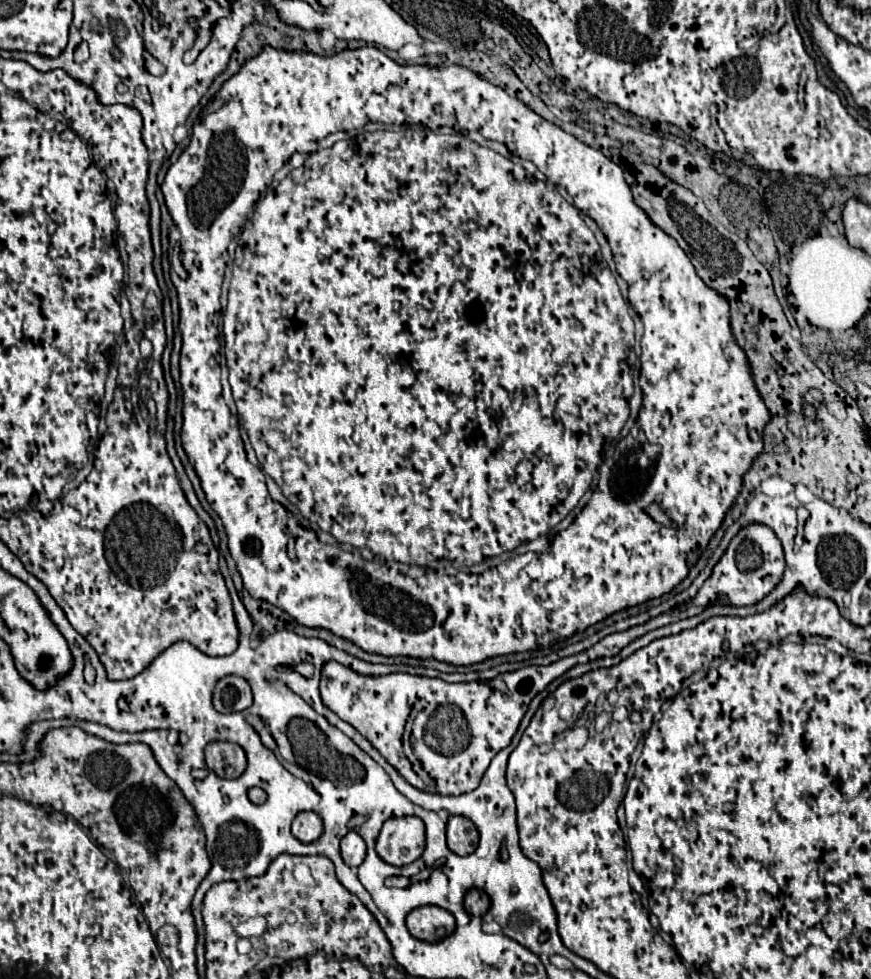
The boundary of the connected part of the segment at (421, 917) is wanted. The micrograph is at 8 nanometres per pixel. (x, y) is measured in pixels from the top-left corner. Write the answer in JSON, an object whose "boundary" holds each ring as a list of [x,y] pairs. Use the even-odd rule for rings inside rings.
{"boundary":[[[440,906],[414,908],[406,918],[406,926],[410,934],[426,942],[436,942],[450,936],[450,932],[454,932],[456,926],[454,922],[456,922],[454,916]]]}

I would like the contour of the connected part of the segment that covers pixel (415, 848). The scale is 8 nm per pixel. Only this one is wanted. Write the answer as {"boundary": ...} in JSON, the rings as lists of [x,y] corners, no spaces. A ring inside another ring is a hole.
{"boundary":[[[416,816],[384,822],[376,840],[378,856],[392,866],[406,866],[424,852],[424,822]]]}

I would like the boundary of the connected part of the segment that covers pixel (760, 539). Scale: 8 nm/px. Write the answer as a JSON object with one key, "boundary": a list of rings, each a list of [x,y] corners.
{"boundary":[[[752,524],[740,530],[738,536],[730,542],[730,548],[726,550],[724,558],[714,566],[712,576],[704,582],[696,598],[690,602],[690,608],[694,608],[696,614],[700,614],[712,604],[754,606],[782,582],[784,568],[786,568],[786,560],[780,540],[774,536],[770,528]]]}

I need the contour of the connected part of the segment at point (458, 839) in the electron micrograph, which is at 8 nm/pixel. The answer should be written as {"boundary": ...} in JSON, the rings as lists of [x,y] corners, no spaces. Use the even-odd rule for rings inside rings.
{"boundary":[[[450,816],[446,824],[448,848],[458,856],[468,856],[478,846],[478,830],[464,816]]]}

